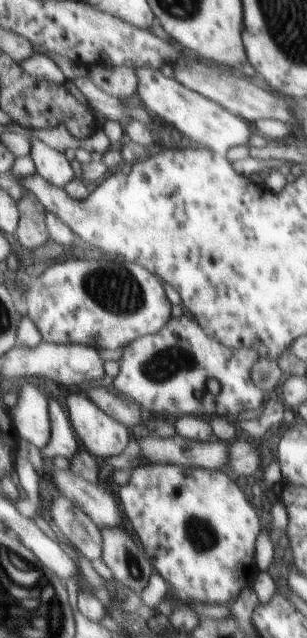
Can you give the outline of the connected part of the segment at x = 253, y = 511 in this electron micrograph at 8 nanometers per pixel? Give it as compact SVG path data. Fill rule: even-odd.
M173 464L139 466L130 471L128 482L119 487L118 494L123 515L143 544L155 572L183 597L199 603L229 605L257 579L262 567L256 561L255 545L263 525L257 508L225 469L184 468Z

